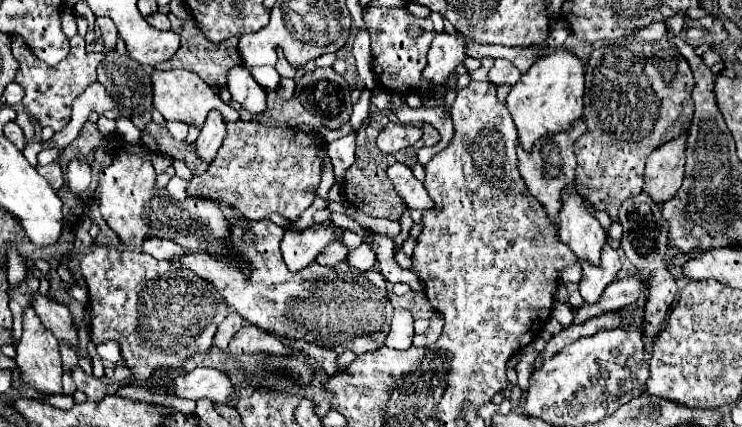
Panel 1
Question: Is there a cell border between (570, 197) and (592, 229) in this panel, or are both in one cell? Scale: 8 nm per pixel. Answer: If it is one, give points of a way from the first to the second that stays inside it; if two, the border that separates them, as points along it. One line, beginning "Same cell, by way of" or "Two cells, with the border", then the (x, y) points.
Same cell, by way of (581, 212)

